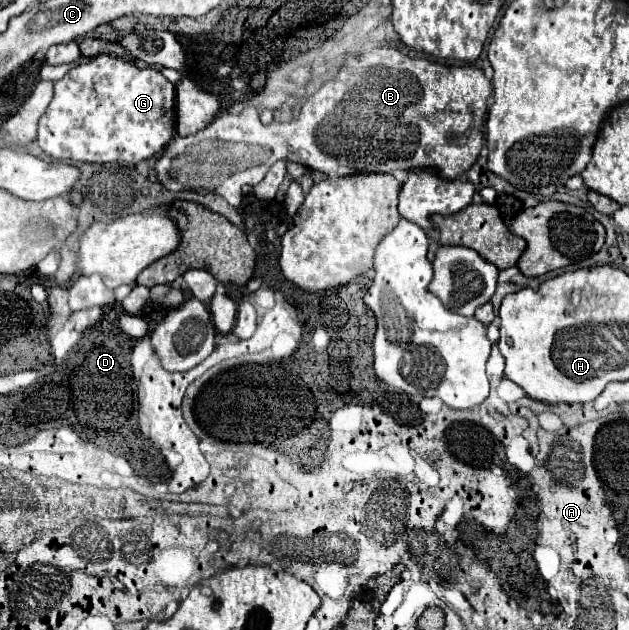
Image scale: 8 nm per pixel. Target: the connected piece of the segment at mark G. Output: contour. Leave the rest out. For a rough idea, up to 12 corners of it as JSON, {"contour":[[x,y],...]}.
{"contour":[[100,54],[54,84],[38,144],[140,164],[176,134],[176,88]]}

